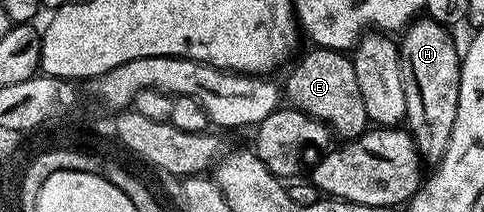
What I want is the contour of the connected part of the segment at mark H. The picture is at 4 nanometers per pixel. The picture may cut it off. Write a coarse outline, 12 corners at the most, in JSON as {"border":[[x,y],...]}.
{"border":[[418,17],[399,39],[404,122],[439,161],[455,123],[461,55]]}

